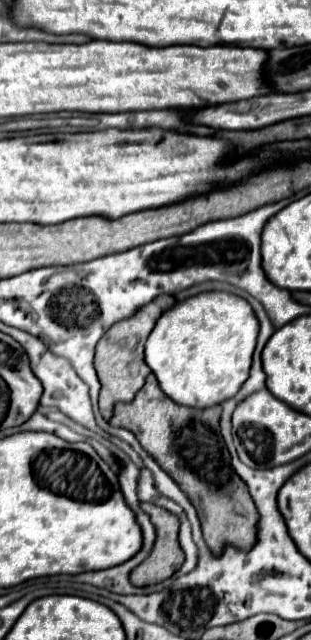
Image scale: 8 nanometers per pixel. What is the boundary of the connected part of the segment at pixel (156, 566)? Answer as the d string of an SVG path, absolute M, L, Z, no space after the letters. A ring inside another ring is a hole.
M142 503L142 509L150 515L158 539L148 559L142 565L138 565L130 575L130 581L136 587L156 585L172 577L184 563L184 551L178 543L178 531L180 531L178 517L154 503ZM178 551L180 551L180 559L178 559Z

